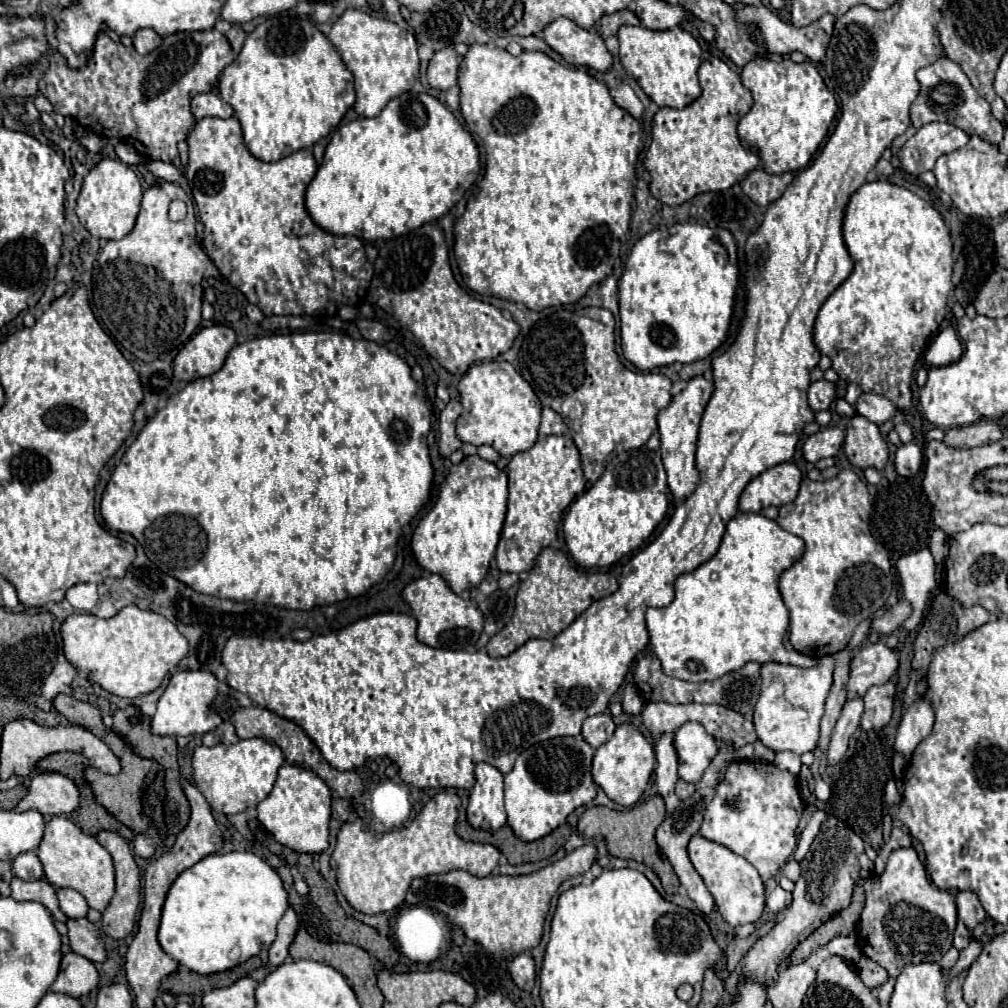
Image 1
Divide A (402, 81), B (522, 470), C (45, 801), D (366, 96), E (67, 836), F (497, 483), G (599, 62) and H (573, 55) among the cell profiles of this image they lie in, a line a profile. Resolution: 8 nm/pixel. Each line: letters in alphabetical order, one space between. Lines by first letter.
A D
B
C
E
F
G H

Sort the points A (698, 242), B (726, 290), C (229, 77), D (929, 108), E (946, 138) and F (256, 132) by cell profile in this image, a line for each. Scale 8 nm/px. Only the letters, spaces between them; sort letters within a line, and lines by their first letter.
A B
C F
D
E

